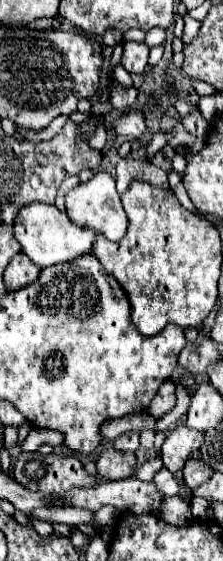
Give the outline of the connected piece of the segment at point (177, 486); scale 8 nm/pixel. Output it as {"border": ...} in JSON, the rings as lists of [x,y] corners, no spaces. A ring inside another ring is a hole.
{"border":[[[161,468],[157,474],[155,474],[155,486],[157,490],[163,494],[163,496],[179,496],[179,490],[185,488],[183,482],[179,482],[171,472],[167,472],[167,468]]]}

